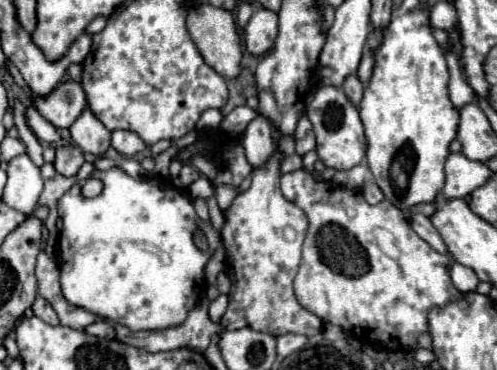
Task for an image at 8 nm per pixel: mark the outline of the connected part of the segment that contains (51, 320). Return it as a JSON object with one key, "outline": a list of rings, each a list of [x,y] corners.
{"outline":[[[36,298],[36,302],[32,304],[32,310],[34,310],[34,314],[36,314],[38,318],[42,318],[46,324],[52,324],[52,326],[58,324],[56,312],[54,312],[52,306],[48,306],[48,302],[44,302],[42,298]]]}

